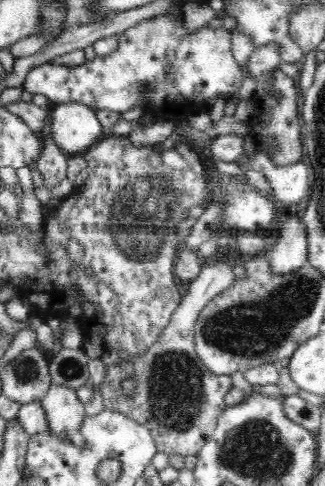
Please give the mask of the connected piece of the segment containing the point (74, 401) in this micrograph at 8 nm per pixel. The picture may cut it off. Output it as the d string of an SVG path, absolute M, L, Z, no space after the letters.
M51 383L41 401L49 429L64 442L83 444L79 431L86 414L75 390Z

